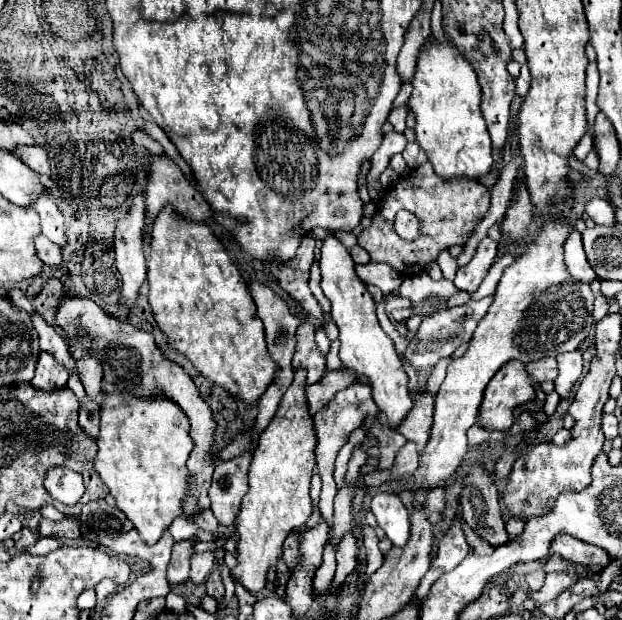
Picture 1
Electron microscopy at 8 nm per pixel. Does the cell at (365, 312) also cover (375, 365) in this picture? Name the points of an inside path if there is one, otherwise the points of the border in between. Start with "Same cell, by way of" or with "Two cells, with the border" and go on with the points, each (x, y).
Same cell, by way of (369, 339)

